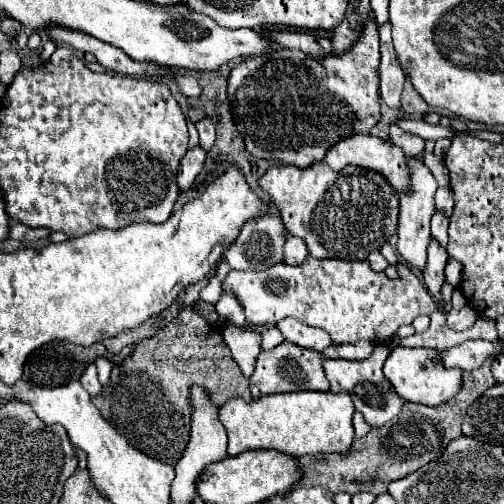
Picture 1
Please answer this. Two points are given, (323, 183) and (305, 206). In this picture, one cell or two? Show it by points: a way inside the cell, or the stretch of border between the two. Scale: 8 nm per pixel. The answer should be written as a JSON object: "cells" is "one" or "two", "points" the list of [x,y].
{"cells":"one","points":[[307,206]]}

